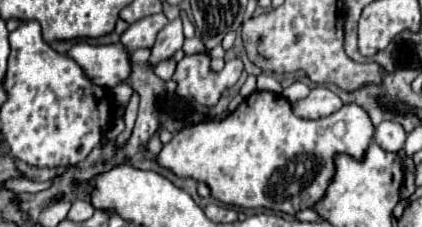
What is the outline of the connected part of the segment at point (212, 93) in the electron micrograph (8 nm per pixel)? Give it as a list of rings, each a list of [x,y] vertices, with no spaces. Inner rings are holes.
[[[206,53],[186,55],[176,63],[176,71],[172,79],[176,79],[180,97],[192,97],[202,105],[216,105],[222,91],[230,89],[242,73],[244,65],[236,57],[224,65],[220,73],[210,71],[210,57]]]

